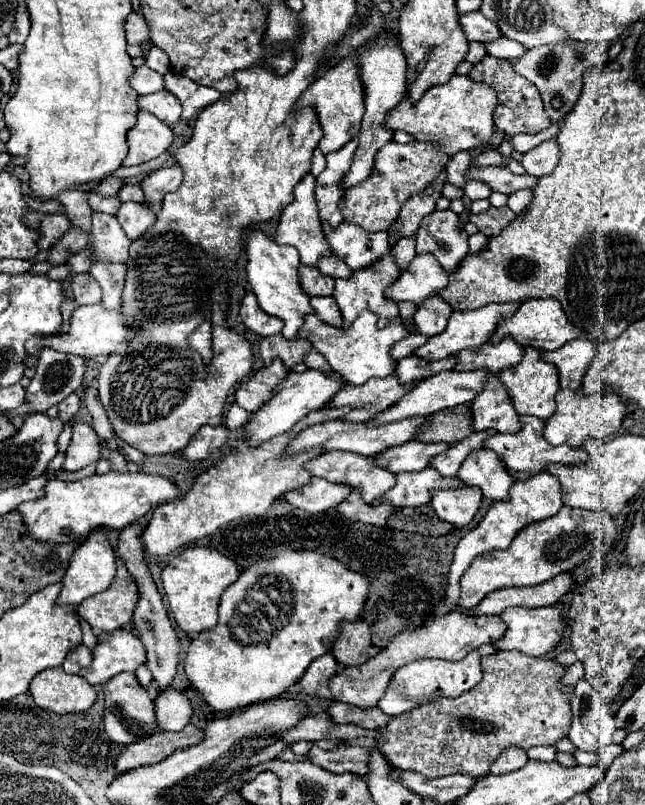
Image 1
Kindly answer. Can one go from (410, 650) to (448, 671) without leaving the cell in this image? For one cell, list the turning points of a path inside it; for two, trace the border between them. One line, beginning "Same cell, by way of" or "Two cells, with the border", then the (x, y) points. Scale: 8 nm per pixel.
Two cells, with the border (376, 707), (377, 702), (387, 691), (391, 676), (401, 666), (420, 659), (459, 661), (465, 658), (469, 652), (478, 650)

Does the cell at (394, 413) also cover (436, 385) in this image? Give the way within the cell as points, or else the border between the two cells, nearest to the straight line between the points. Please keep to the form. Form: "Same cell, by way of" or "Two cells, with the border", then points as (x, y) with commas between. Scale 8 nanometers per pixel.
Same cell, by way of (418, 407)

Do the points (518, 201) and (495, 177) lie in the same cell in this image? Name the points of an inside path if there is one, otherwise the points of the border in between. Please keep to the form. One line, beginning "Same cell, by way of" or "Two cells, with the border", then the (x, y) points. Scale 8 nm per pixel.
Two cells, with the border (509, 195), (513, 194), (513, 192), (517, 192), (517, 190), (522, 189), (529, 189), (533, 191)

